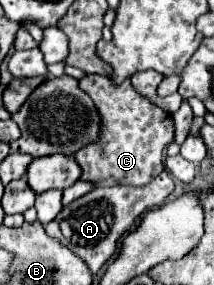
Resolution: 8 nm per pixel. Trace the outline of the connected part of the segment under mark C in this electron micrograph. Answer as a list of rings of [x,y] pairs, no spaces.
[[[88,74],[80,80],[82,90],[90,94],[94,106],[100,114],[100,138],[74,154],[76,162],[82,168],[82,180],[94,182],[94,186],[146,186],[164,170],[164,150],[174,140],[174,122],[168,112],[154,106],[146,96],[138,94],[130,80],[124,80],[120,86],[114,86],[108,76]]]

